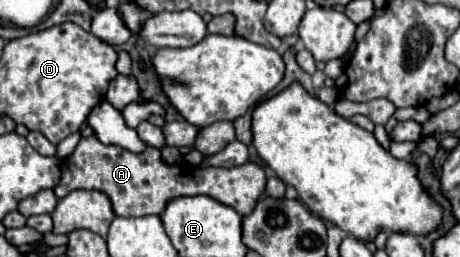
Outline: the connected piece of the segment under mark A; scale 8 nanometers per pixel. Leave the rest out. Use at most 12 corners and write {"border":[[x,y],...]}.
{"border":[[81,139],[53,189],[95,189],[117,217],[161,215],[181,195],[209,195],[249,215],[265,171],[167,165]]}

